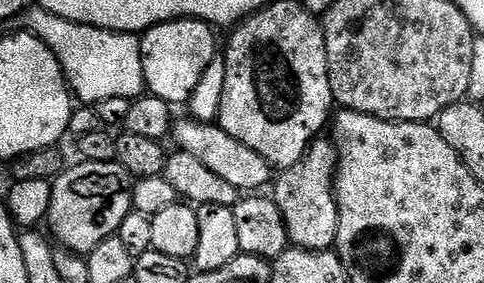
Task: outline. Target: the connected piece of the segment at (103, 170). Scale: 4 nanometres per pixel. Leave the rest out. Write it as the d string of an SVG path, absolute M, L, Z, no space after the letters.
M81 161L80 166L65 169L52 182L50 212L46 226L52 229L51 237L61 247L75 254L87 256L102 240L113 237L119 231L122 220L130 213L130 175L120 163L94 164Z

